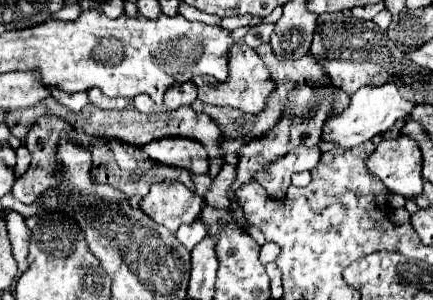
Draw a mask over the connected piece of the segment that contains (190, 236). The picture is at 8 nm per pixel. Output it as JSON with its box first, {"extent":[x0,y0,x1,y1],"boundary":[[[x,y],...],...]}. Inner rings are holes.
{"extent":[175,220,207,250],"boundary":[[[195,220],[193,224],[189,226],[181,226],[177,232],[175,232],[177,240],[187,248],[187,250],[193,250],[195,244],[199,244],[203,240],[203,236],[207,236],[207,230],[201,226],[199,220]]]}

